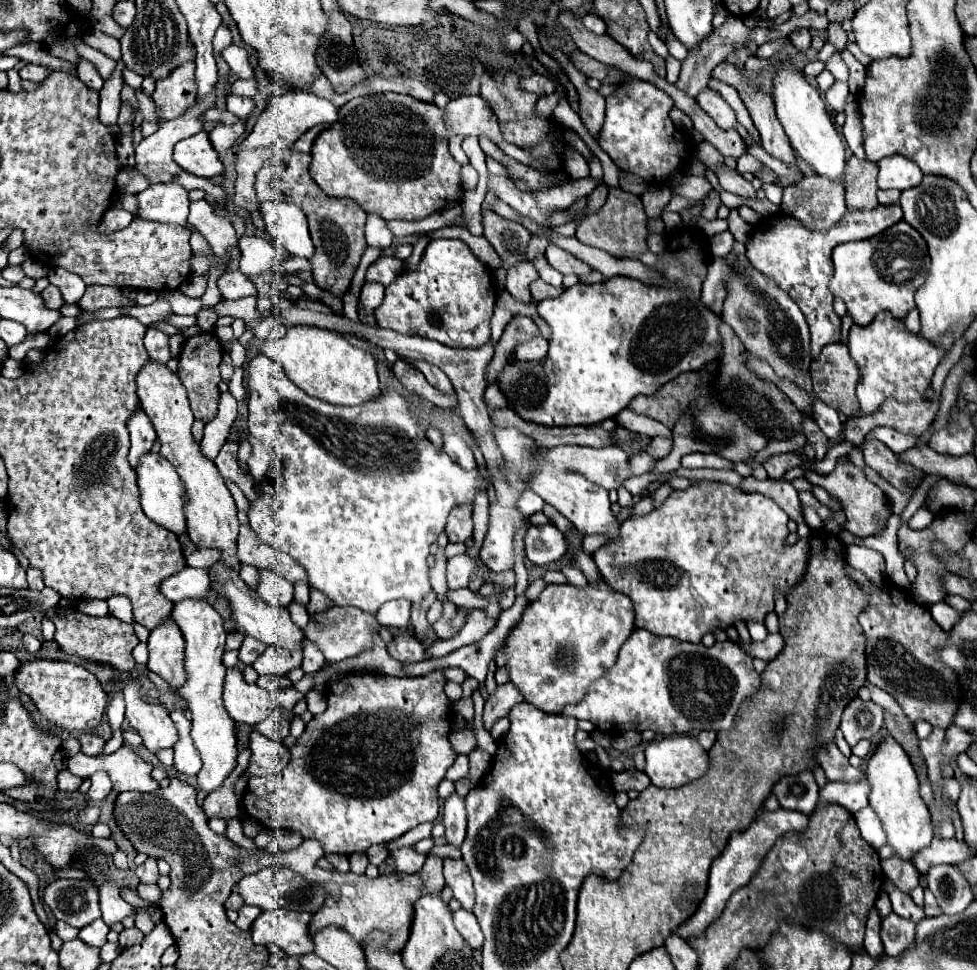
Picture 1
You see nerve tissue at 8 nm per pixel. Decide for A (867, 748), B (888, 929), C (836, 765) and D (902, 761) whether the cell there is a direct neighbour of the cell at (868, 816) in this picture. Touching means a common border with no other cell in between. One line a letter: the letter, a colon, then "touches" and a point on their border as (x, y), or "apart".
A: apart
B: apart
C: apart
D: touches (880, 822)

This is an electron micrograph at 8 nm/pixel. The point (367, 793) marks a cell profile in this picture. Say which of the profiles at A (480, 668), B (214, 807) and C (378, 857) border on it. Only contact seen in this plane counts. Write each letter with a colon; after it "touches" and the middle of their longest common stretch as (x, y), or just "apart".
A: touches (427, 674)
B: touches (241, 805)
C: touches (375, 844)

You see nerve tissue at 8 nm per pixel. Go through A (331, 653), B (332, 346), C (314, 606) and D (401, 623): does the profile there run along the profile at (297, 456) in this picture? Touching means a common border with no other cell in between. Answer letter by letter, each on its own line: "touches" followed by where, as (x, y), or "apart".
A: touches (355, 607)
B: touches (311, 394)
C: touches (324, 594)
D: touches (393, 600)

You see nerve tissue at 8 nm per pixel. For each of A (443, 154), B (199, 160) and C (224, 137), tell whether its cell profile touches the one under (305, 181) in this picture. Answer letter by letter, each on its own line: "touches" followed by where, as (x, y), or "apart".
A: touches (329, 194)
B: apart
C: apart

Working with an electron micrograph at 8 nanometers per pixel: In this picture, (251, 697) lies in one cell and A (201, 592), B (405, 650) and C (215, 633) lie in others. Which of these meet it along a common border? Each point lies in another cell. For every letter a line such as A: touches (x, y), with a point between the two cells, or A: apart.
A: apart
B: apart
C: touches (223, 700)

